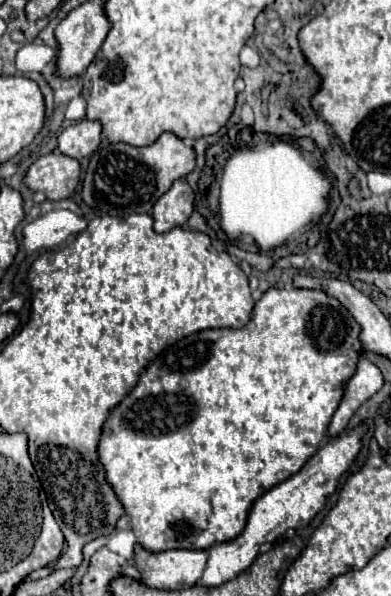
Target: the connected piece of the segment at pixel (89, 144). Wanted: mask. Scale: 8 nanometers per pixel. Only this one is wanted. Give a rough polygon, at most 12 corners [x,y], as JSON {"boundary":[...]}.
{"boundary":[[80,120],[58,134],[58,150],[80,160],[100,146],[102,126]]}

